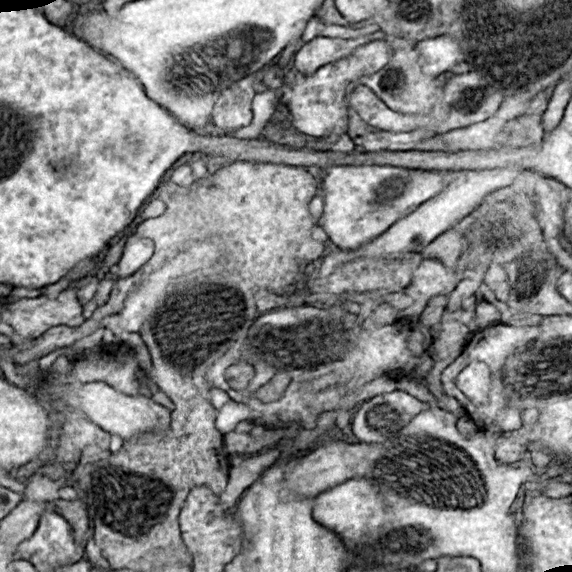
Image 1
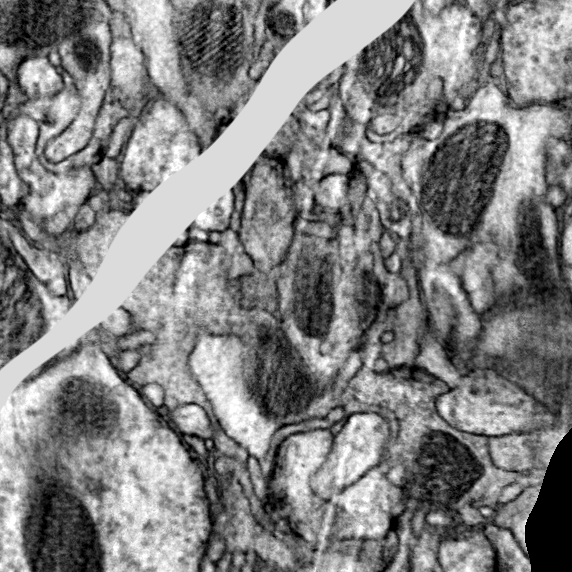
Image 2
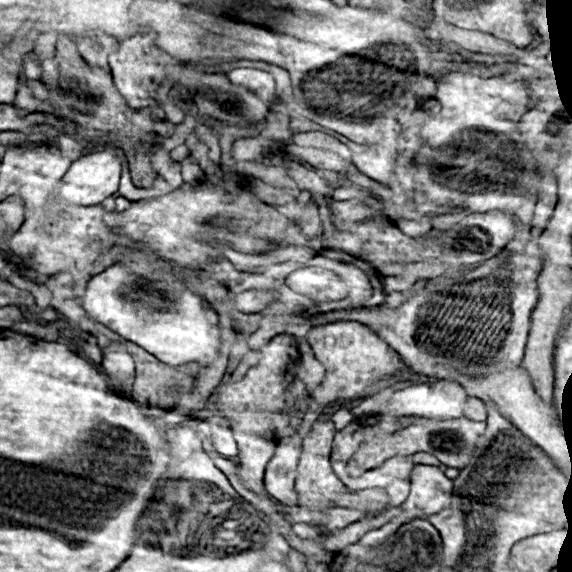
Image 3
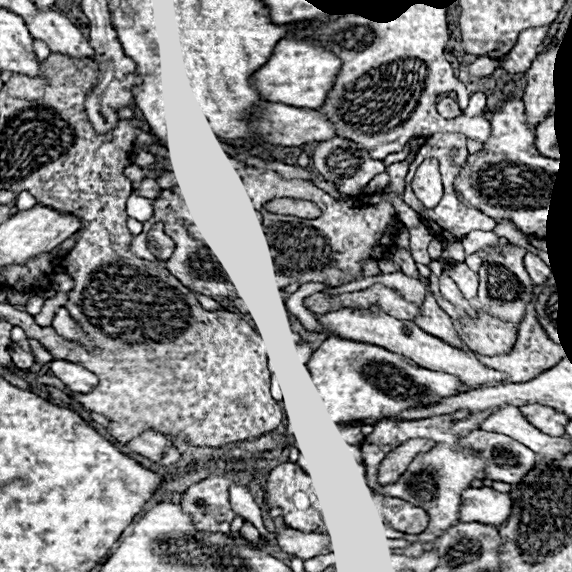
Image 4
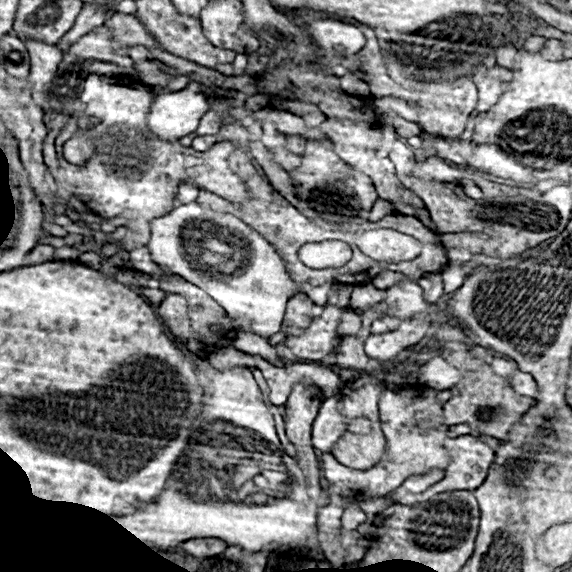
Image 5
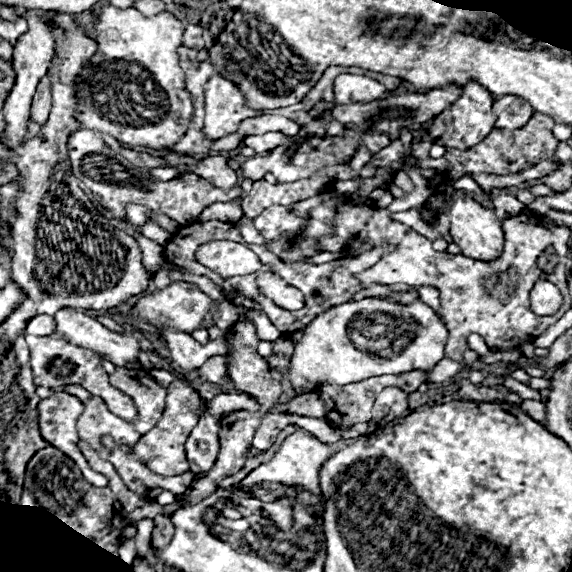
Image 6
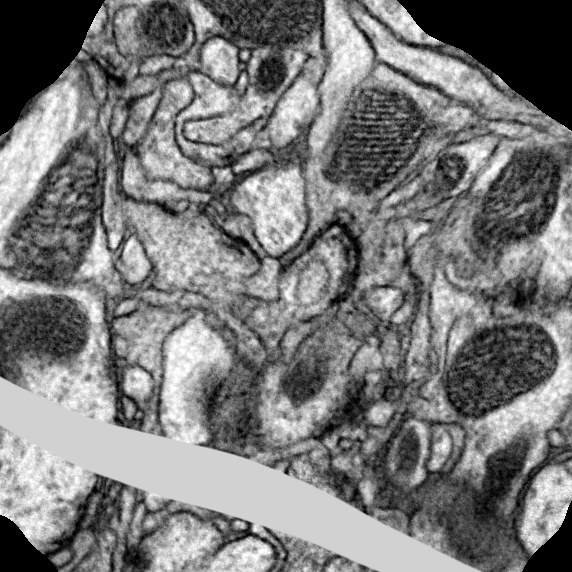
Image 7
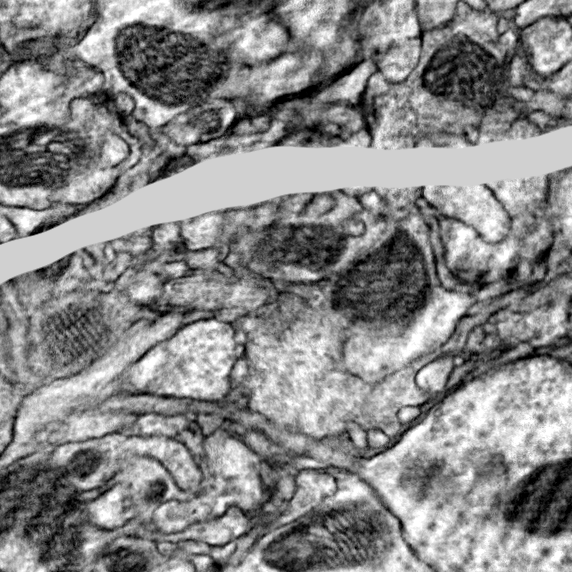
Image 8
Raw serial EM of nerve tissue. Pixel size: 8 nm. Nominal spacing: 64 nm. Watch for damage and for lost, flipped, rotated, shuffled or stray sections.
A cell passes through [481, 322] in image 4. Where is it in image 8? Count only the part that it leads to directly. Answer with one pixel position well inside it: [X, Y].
[65, 337]

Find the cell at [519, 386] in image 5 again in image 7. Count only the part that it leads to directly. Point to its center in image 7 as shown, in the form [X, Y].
[314, 68]

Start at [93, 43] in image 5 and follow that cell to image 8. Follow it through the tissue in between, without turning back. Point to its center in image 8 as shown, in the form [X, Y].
[569, 82]

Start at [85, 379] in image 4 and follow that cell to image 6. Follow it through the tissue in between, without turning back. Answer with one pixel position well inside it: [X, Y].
[390, 402]

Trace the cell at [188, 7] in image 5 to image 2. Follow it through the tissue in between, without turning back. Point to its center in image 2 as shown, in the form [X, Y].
[513, 451]

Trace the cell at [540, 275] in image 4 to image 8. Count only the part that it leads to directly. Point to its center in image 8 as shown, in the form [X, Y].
[4, 231]

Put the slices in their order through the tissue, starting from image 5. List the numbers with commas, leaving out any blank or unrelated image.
5, 6, 3, 7, 2, 8, 1, 4

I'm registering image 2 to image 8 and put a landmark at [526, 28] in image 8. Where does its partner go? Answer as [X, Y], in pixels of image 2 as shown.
[484, 535]

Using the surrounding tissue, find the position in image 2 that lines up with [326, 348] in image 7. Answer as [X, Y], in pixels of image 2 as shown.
[314, 269]

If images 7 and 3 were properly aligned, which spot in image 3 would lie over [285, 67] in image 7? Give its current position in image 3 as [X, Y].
[465, 433]

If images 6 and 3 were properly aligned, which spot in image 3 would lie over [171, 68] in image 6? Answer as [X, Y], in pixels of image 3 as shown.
[434, 123]

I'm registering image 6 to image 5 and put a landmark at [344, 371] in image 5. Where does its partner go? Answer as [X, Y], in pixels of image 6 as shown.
[212, 390]

